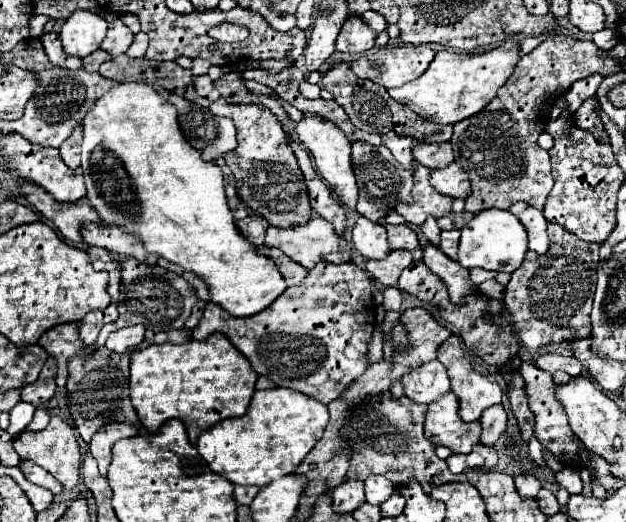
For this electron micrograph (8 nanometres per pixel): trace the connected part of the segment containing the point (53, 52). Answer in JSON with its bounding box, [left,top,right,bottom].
[41,31,83,69]

